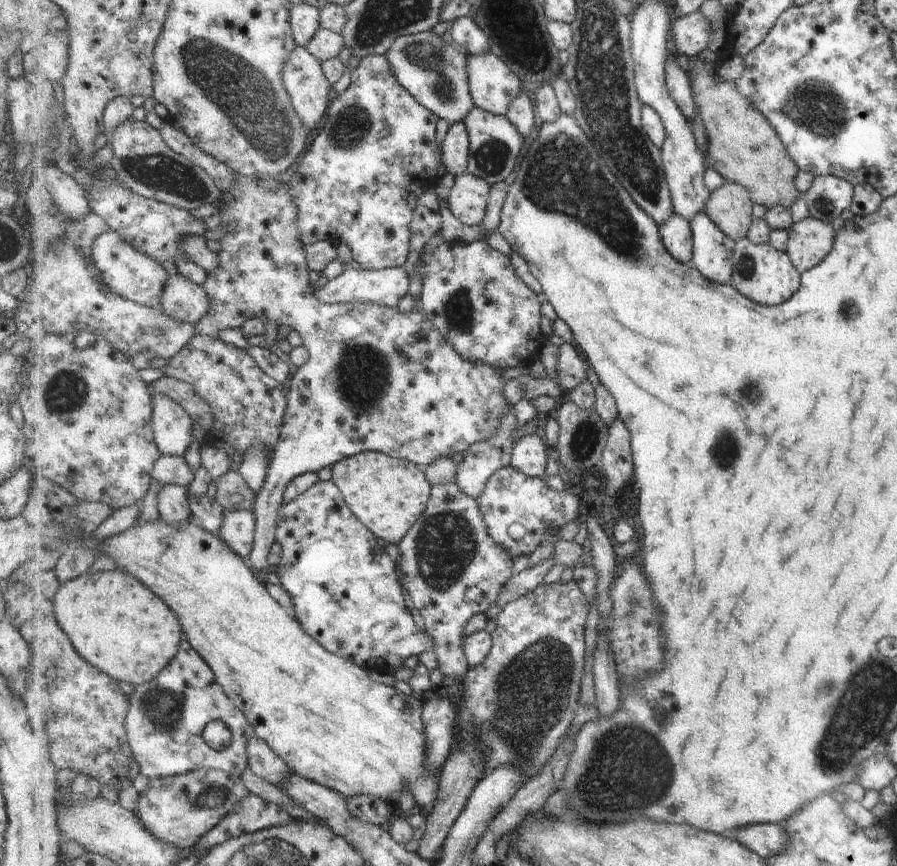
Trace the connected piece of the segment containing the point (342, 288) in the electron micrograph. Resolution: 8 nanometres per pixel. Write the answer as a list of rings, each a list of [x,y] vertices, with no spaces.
[[[402,267],[390,269],[358,269],[348,268],[338,277],[328,281],[323,287],[316,291],[316,297],[325,304],[335,303],[377,303],[384,307],[397,308],[399,302],[409,294],[410,276],[407,276]]]

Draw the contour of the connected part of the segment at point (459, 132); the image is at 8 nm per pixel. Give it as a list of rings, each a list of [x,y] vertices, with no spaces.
[[[464,122],[451,124],[440,149],[446,170],[455,176],[465,174],[471,156],[468,126]]]

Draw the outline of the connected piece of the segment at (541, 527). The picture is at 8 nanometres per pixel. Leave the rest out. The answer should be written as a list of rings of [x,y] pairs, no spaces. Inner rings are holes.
[[[513,466],[503,467],[497,470],[495,474],[489,479],[488,485],[486,486],[485,492],[481,494],[481,496],[477,499],[480,502],[481,510],[484,514],[485,522],[488,524],[489,534],[507,551],[511,554],[512,559],[519,558],[519,556],[531,556],[545,540],[547,540],[547,534],[549,534],[549,530],[556,531],[556,538],[553,540],[553,543],[556,539],[560,538],[559,529],[561,526],[565,526],[565,524],[569,524],[569,522],[579,522],[582,519],[583,511],[586,509],[584,497],[582,495],[577,495],[575,493],[571,494],[570,487],[566,486],[566,488],[562,491],[555,491],[553,488],[549,488],[547,483],[542,478],[529,478],[526,474],[523,474],[520,470],[517,470]]]

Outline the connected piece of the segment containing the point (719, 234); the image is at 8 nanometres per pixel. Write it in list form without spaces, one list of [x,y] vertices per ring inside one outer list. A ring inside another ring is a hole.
[[[705,213],[698,214],[690,223],[694,240],[692,265],[697,267],[705,278],[729,285],[735,270],[731,260],[735,241]]]

